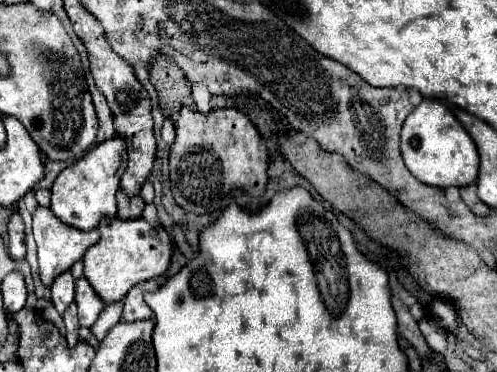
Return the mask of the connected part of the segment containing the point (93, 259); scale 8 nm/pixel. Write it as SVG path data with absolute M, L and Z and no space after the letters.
M115 218L109 226L99 226L101 240L91 246L83 256L83 276L93 286L95 294L105 302L113 304L125 298L129 288L139 282L159 278L169 268L171 260L171 238L165 228L155 228L143 218L139 220L119 220Z

